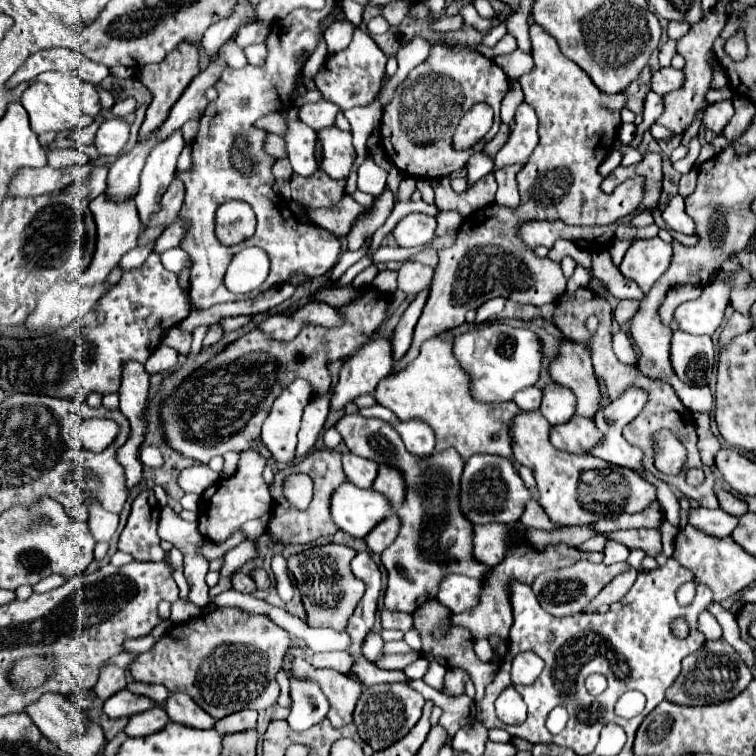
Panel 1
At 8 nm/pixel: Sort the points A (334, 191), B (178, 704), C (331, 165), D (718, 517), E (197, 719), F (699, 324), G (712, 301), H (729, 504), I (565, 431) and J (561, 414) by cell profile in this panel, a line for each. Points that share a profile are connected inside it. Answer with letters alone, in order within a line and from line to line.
A
B E
C
D
F G
H
I
J

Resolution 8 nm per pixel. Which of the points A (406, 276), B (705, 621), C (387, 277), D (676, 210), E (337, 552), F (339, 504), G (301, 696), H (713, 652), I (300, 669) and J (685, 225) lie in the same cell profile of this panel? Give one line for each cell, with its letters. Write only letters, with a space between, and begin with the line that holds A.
A
B
C
D J
E
F
G
H
I

